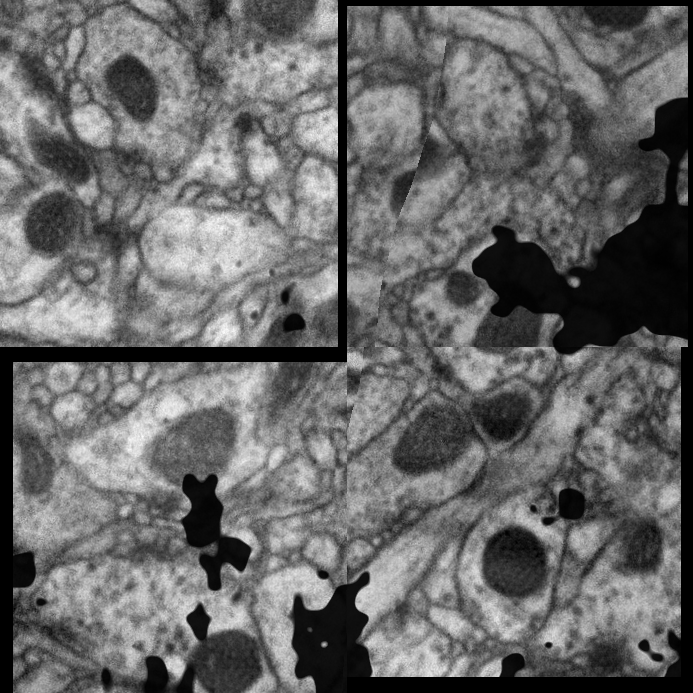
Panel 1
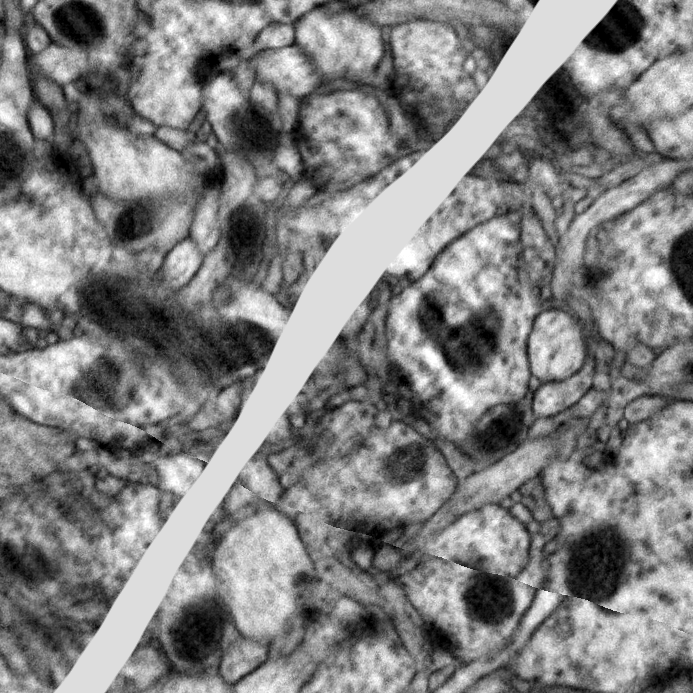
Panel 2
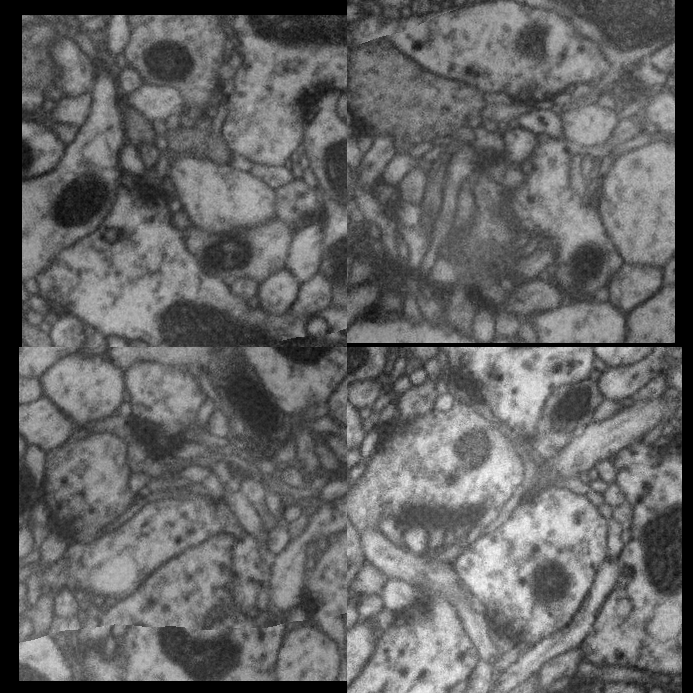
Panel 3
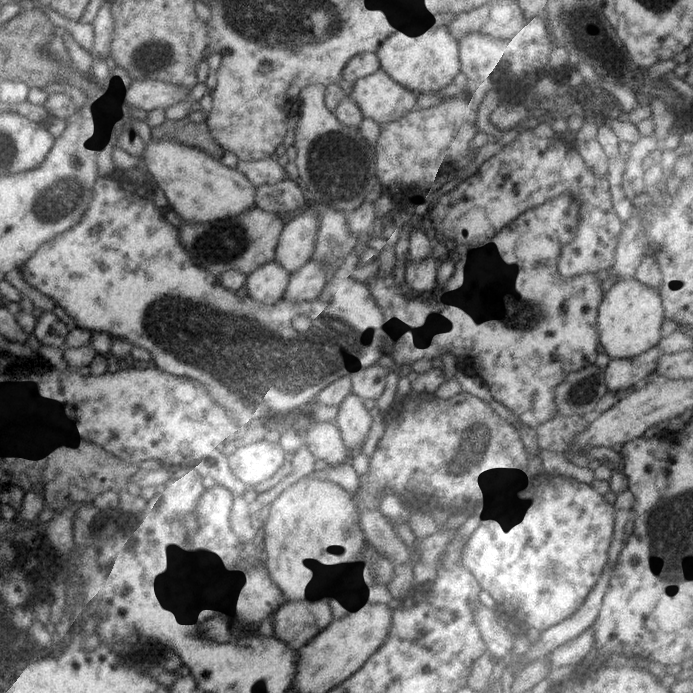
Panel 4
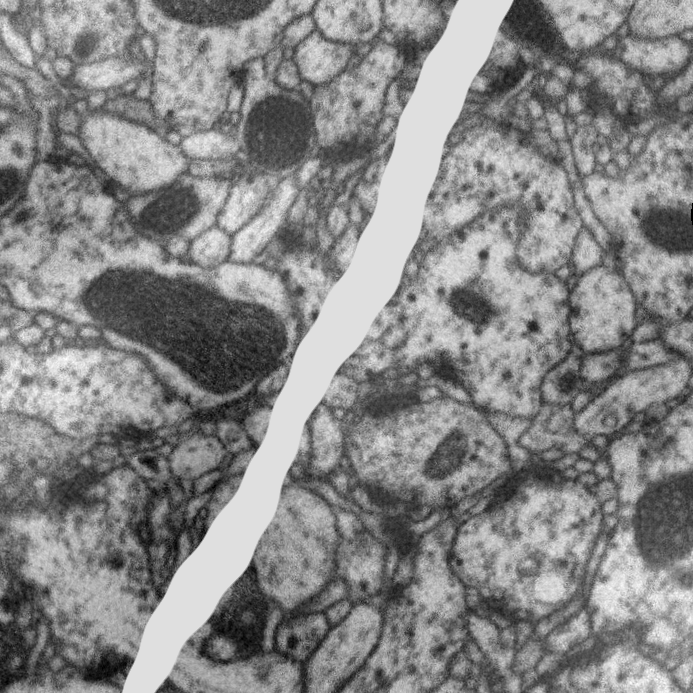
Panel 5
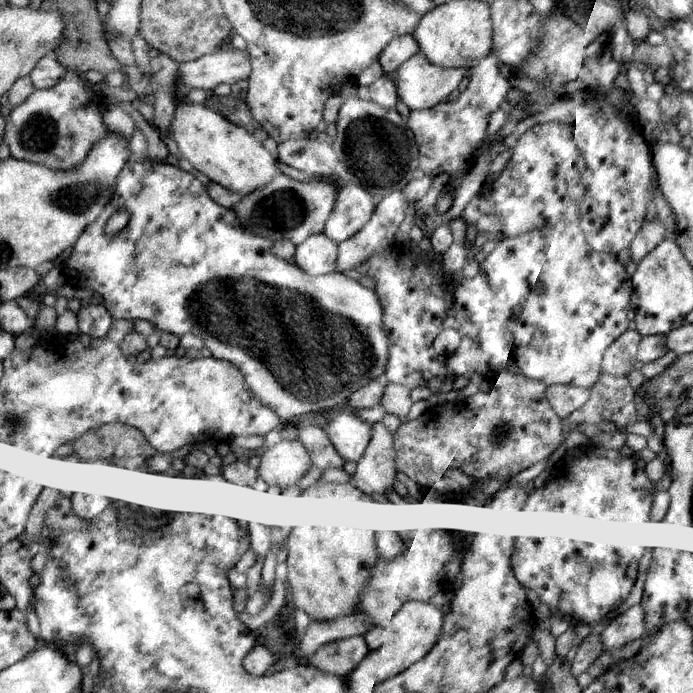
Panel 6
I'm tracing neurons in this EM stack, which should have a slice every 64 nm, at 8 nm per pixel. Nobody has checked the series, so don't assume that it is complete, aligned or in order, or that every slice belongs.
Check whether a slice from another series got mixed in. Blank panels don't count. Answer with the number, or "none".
none

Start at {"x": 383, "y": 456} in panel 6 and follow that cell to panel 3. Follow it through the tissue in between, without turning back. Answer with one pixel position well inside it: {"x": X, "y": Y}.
{"x": 347, "y": 428}

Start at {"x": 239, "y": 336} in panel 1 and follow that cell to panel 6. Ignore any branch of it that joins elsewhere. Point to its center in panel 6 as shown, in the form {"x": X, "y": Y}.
{"x": 318, "y": 255}

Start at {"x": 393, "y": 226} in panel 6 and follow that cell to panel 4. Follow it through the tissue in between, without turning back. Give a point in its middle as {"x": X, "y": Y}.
{"x": 305, "y": 284}

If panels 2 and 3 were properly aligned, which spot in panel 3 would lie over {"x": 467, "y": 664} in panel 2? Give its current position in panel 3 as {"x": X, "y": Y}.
{"x": 530, "y": 649}

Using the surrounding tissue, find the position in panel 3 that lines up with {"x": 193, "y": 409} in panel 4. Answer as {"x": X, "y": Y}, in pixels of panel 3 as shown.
{"x": 547, "y": 43}

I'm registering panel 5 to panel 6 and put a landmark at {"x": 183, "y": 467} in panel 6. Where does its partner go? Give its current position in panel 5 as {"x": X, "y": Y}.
{"x": 90, "y": 458}

